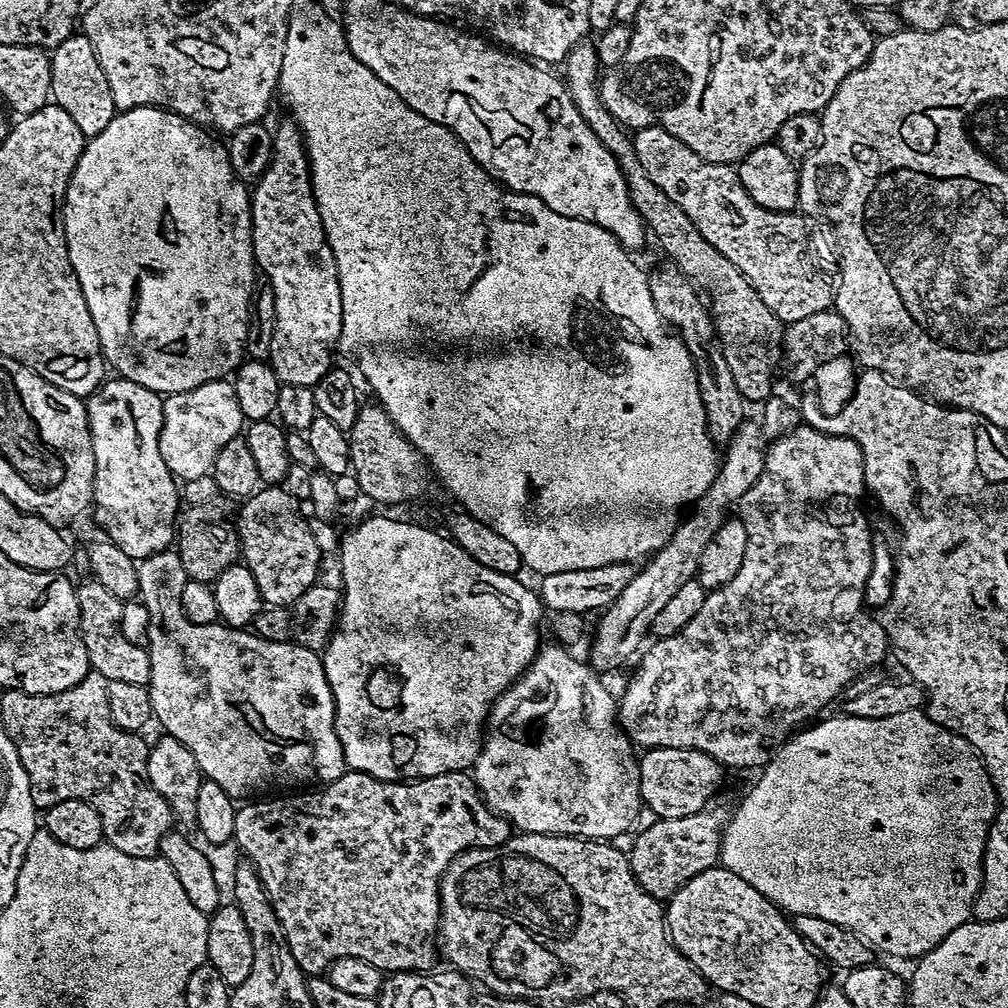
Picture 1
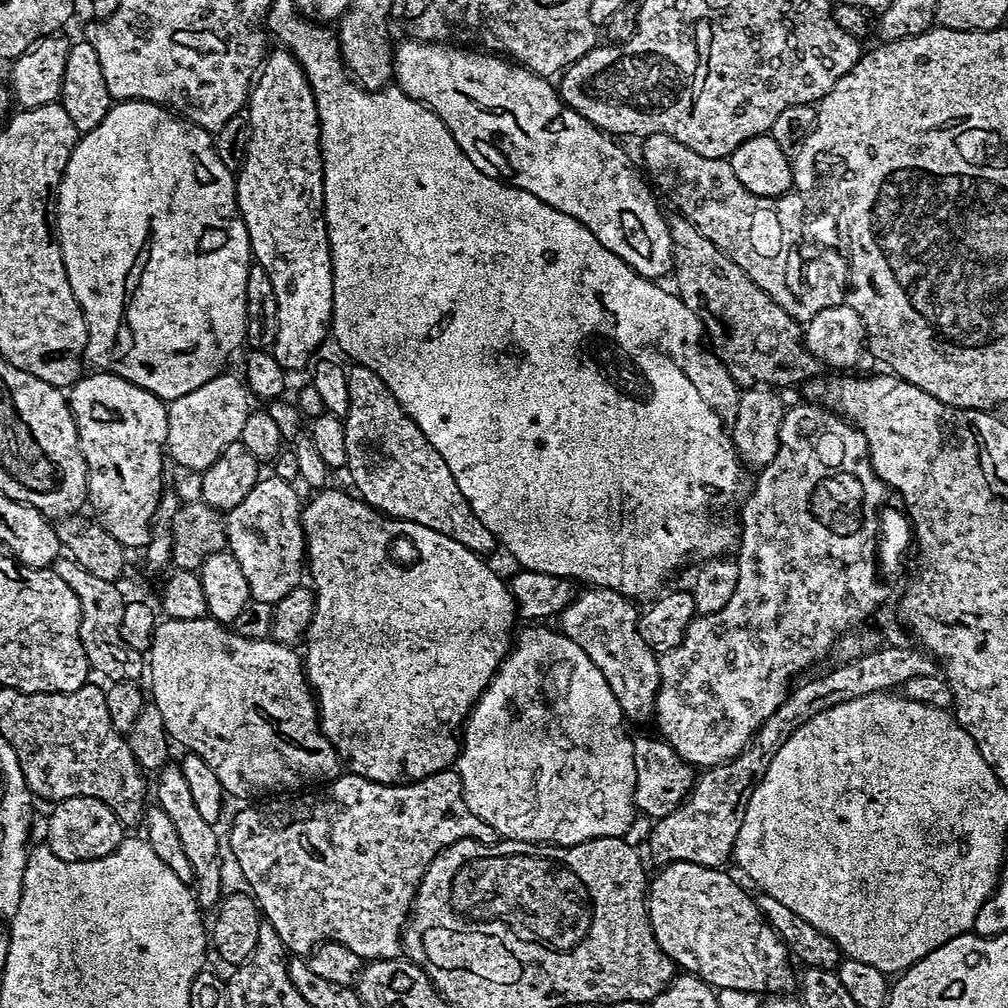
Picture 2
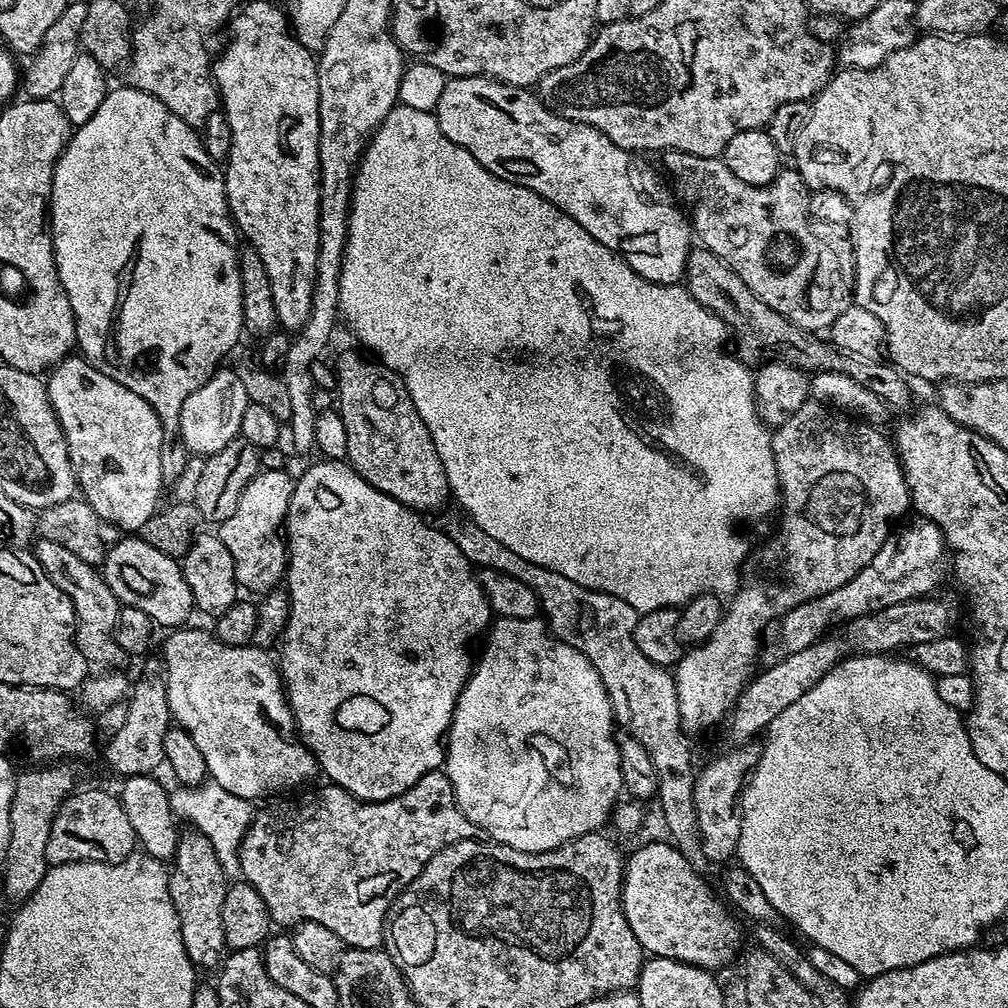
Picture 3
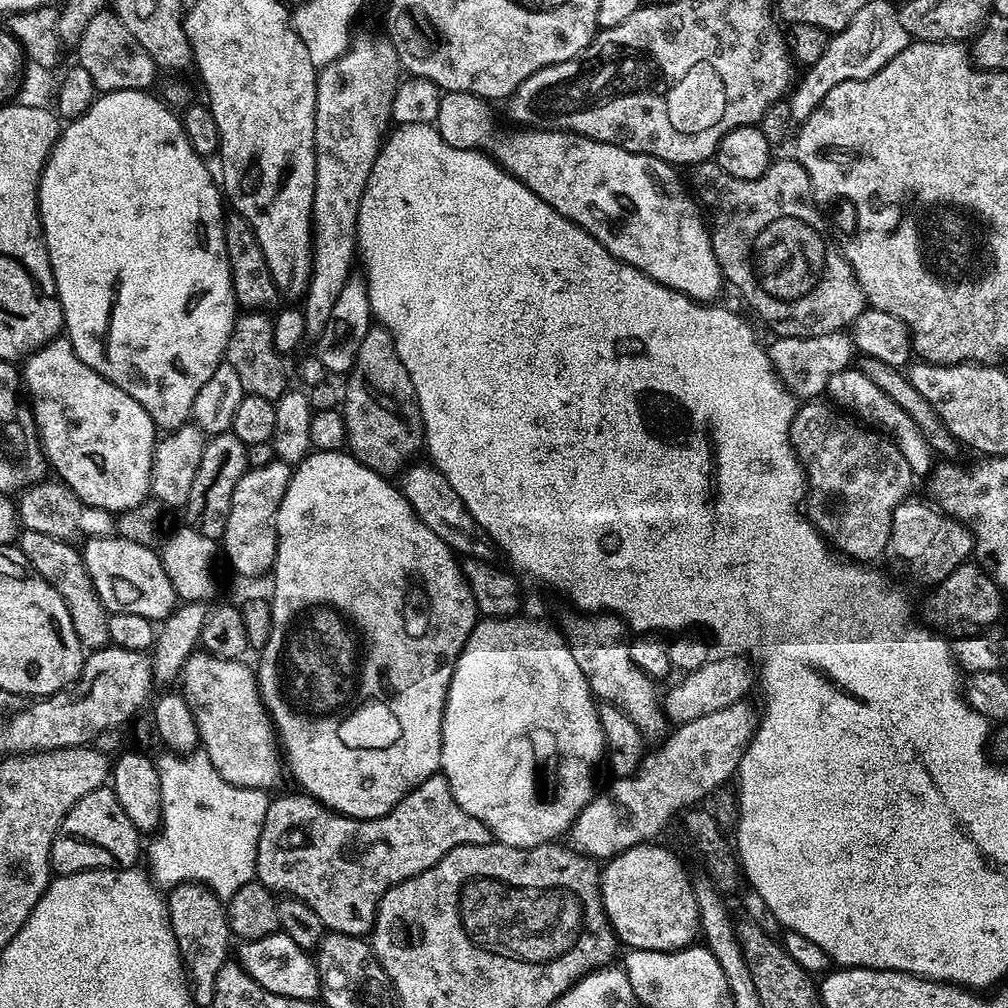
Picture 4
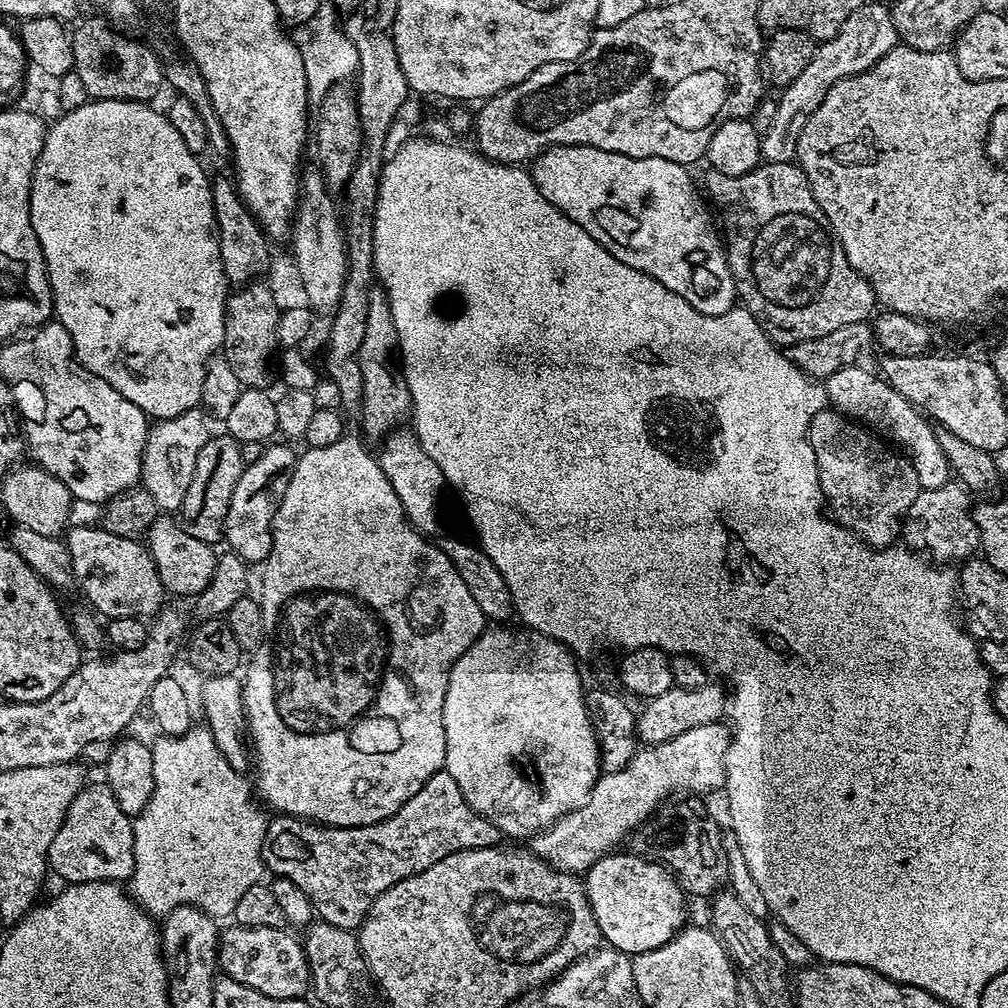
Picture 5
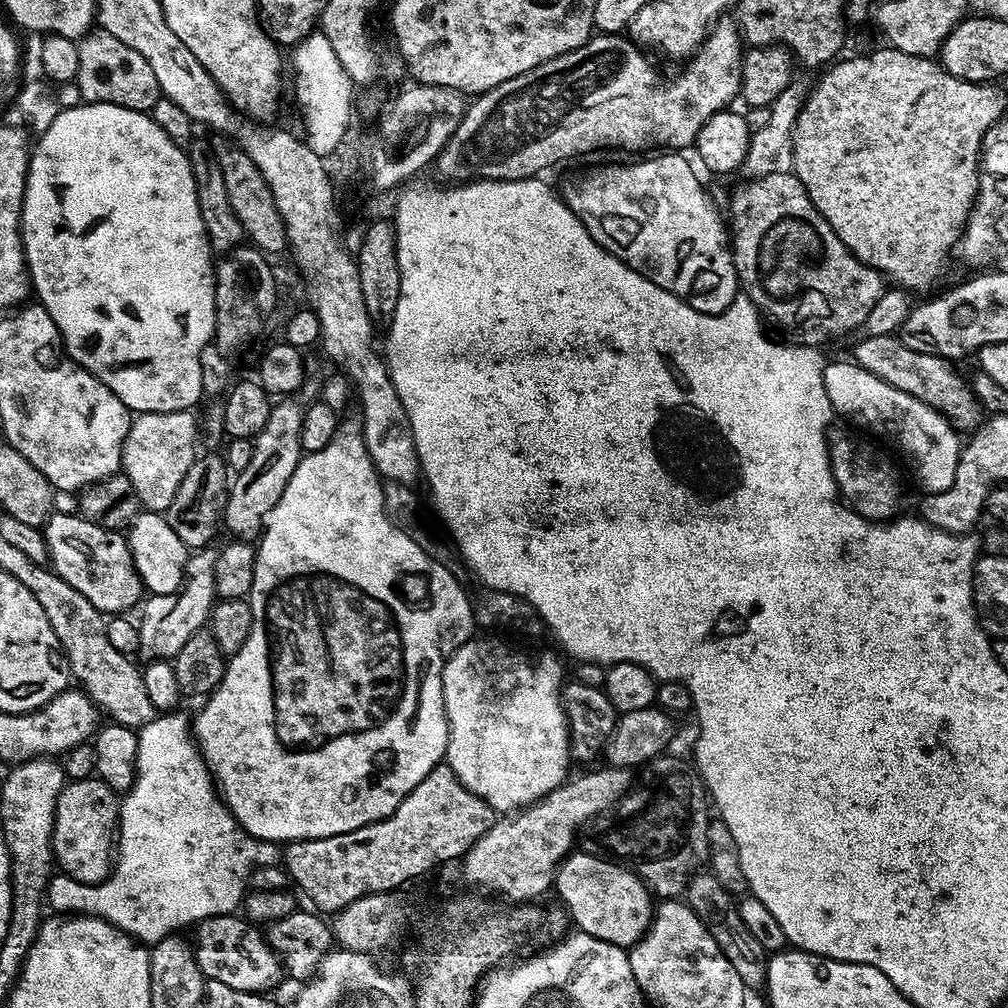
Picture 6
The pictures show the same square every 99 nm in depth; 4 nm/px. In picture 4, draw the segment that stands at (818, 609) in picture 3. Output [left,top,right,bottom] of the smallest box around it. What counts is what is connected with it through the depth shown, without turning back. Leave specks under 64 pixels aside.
[662,498,974,724]

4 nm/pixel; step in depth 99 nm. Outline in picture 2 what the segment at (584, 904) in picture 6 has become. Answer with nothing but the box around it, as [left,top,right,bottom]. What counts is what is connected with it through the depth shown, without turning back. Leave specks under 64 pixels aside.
[648,860,793,994]

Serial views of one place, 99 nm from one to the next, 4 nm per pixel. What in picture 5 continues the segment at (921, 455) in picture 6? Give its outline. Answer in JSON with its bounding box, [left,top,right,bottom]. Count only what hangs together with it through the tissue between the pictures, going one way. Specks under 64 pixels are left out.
[826,367,950,489]

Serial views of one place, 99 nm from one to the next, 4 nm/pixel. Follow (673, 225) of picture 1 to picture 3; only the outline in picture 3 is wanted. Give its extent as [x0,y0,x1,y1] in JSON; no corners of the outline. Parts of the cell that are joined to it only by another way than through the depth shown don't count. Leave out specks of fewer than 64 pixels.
[682,247,913,409]

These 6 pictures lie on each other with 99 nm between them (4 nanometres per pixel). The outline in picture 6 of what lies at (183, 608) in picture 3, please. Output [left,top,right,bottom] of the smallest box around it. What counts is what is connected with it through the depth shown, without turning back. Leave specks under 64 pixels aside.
[42,511,146,614]

